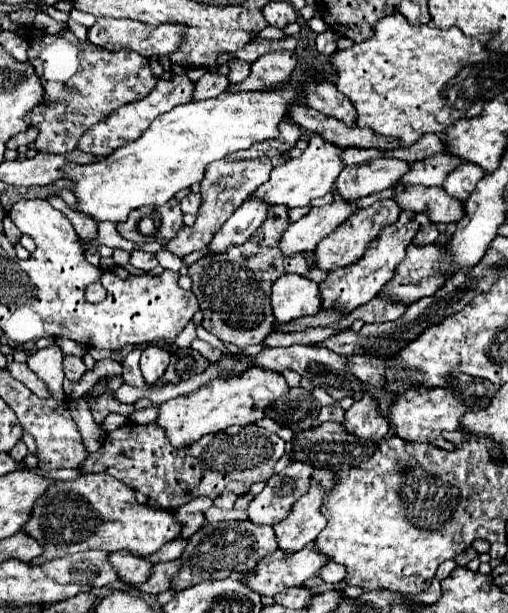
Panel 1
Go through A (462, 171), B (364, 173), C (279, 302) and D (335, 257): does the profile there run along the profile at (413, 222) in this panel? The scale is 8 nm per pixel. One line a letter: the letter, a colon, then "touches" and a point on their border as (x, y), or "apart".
A: apart
B: apart
C: touches (321, 296)
D: touches (368, 244)

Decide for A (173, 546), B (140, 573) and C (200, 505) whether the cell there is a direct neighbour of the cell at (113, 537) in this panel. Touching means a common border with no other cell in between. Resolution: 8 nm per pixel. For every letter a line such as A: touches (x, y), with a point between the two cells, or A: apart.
A: touches (161, 546)
B: touches (128, 552)
C: touches (178, 522)

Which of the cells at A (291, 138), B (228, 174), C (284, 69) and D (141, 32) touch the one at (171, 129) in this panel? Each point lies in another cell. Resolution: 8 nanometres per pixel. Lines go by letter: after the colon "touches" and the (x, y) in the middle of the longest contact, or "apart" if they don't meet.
A: touches (260, 141)
B: touches (209, 164)
C: touches (256, 90)
D: apart

